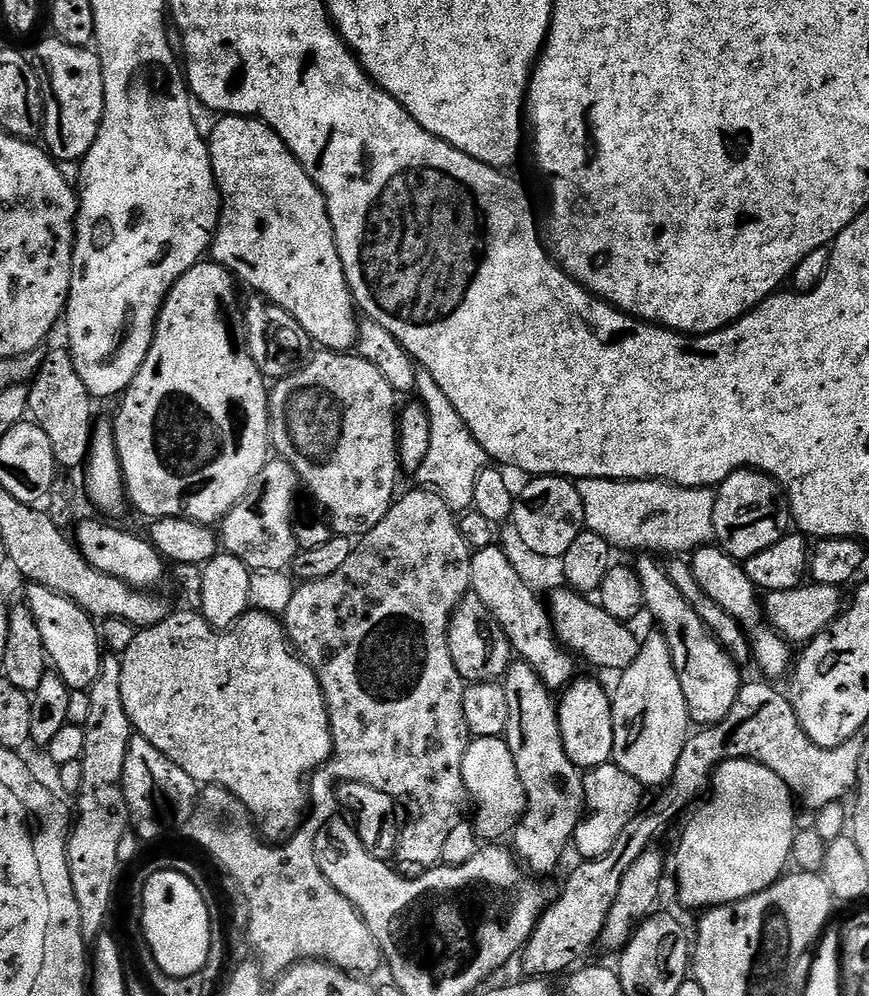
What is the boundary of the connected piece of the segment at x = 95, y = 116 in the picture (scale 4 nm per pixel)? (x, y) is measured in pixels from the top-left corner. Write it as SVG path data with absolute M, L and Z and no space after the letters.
M55 38L47 39L37 46L37 57L35 56L38 64L40 59L40 86L44 93L42 144L48 155L57 162L80 162L90 150L90 146L94 146L94 138L98 138L98 130L104 117L104 83L100 58L91 47L75 48Z

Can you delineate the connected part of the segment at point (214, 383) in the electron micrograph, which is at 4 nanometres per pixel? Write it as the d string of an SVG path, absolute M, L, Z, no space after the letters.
M215 262L198 263L190 270L186 270L186 274L178 278L178 282L174 282L174 286L168 291L168 296L160 308L160 317L156 319L156 333L150 350L146 354L146 362L142 362L142 370L138 370L134 382L128 387L128 391L123 393L119 401L121 402L120 413L114 416L114 427L116 429L116 449L120 455L120 471L124 474L126 496L131 507L133 504L142 515L148 516L147 518L178 516L186 520L196 520L200 524L215 525L223 521L224 515L248 493L254 478L258 478L258 474L262 474L262 470L268 465L270 459L269 389L266 387L266 378L248 356L247 351L239 348L239 352L235 342L232 341L232 332L228 329L228 316L224 313L224 307L232 300L232 284L234 285L232 273L227 272L221 264Z

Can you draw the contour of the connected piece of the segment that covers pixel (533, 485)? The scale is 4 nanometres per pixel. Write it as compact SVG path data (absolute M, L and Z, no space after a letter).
M540 474L525 486L515 497L515 504L511 517L511 523L516 523L515 535L520 537L530 550L537 554L542 554L545 558L558 559L563 558L566 550L570 550L570 545L574 543L574 538L578 538L580 532L585 531L584 507L582 498L578 494L576 484L571 479L563 475L552 476L553 474Z

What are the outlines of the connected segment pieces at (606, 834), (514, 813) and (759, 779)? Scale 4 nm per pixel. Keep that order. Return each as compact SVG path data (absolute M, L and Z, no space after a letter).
M609 762L591 769L584 776L584 803L586 811L581 819L580 824L576 827L574 837L574 852L580 855L581 861L597 860L614 846L614 838L622 834L622 826L637 812L641 811L640 804L640 785L626 770L622 770L614 762Z
M478 736L469 743L462 758L462 778L468 787L471 803L476 808L474 827L476 835L484 842L500 842L520 822L528 795L524 792L522 778L518 778L518 766L514 766L514 754L510 754L507 739L498 736Z
M728 760L720 765L712 776L710 795L707 800L708 804L701 803L695 809L695 812L697 811L696 817L685 826L684 833L680 836L680 845L676 848L676 884L680 887L680 900L686 907L700 908L699 910L717 908L723 904L733 904L739 900L745 900L762 890L766 890L775 880L779 880L781 876L785 875L787 868L784 867L789 867L792 858L792 843L797 833L795 818L798 808L794 803L792 791L786 786L786 782L782 782L782 778L778 778L778 774L774 774L774 770L766 770L766 766L753 760Z

